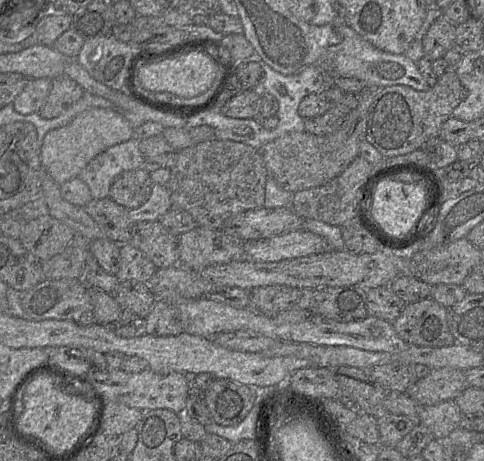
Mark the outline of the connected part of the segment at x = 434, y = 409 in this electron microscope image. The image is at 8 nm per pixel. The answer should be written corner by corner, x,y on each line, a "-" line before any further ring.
446,400
435,405
421,406
417,423
422,423
432,436
441,440
459,426
464,417
454,400

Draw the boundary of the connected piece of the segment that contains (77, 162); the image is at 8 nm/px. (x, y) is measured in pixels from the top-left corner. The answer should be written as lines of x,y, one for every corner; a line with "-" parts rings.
94,107
78,114
65,126
47,132
42,140
40,159
44,172
59,185
78,177
81,170
109,147
134,136
132,124
115,107

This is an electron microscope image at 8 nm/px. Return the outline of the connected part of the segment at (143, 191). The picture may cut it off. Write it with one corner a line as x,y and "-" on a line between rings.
143,167
118,174
109,191
109,196
127,210
143,205
150,197
153,181
150,172

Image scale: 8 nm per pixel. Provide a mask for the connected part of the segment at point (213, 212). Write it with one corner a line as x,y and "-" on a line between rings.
211,139
178,151
173,165
165,168
170,168
170,179
166,186
170,191
172,207
190,213
199,224
198,227
221,229
229,218
264,207
268,172
260,149
232,140

